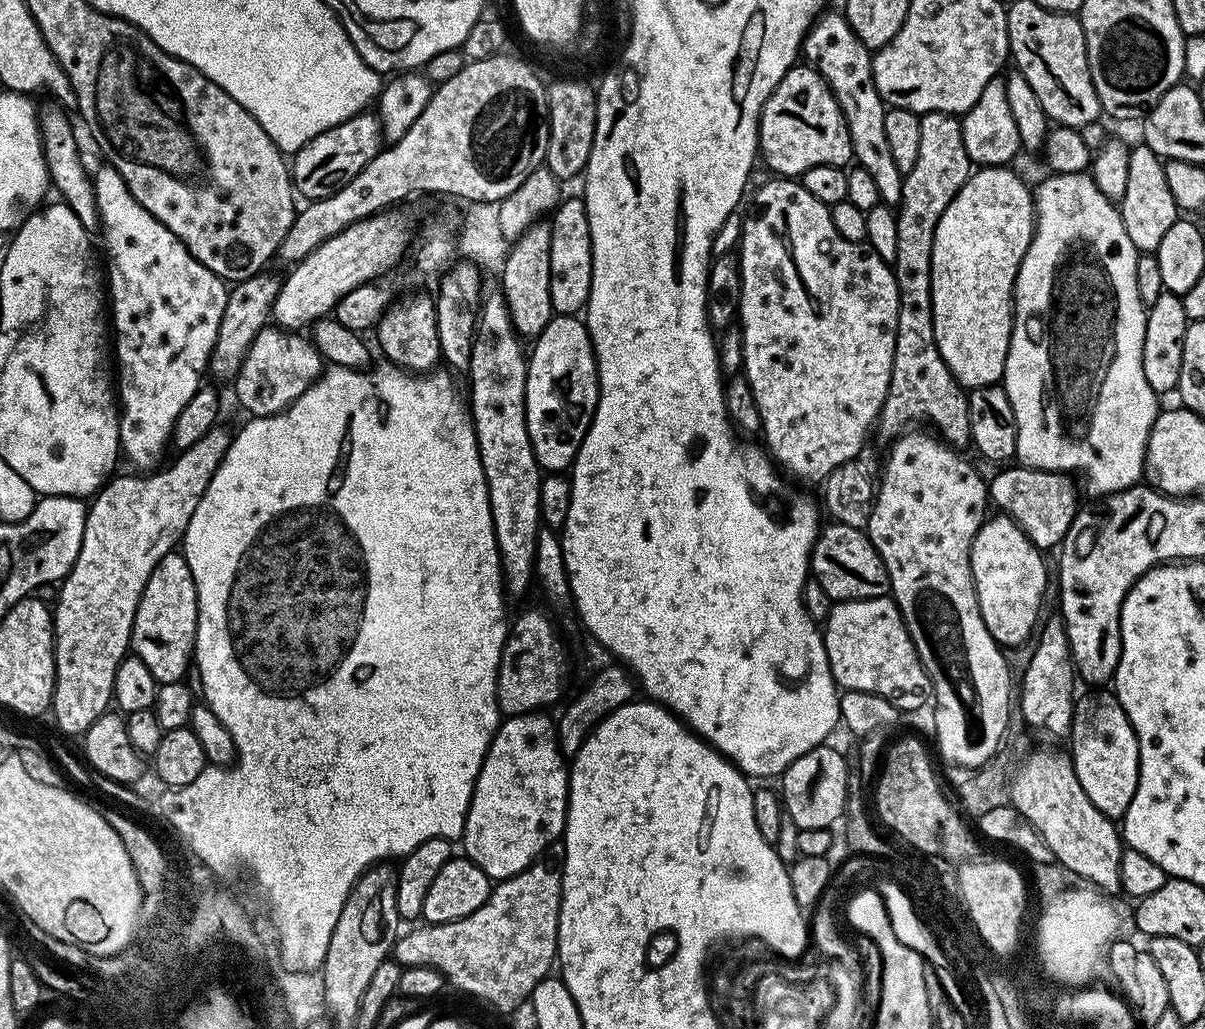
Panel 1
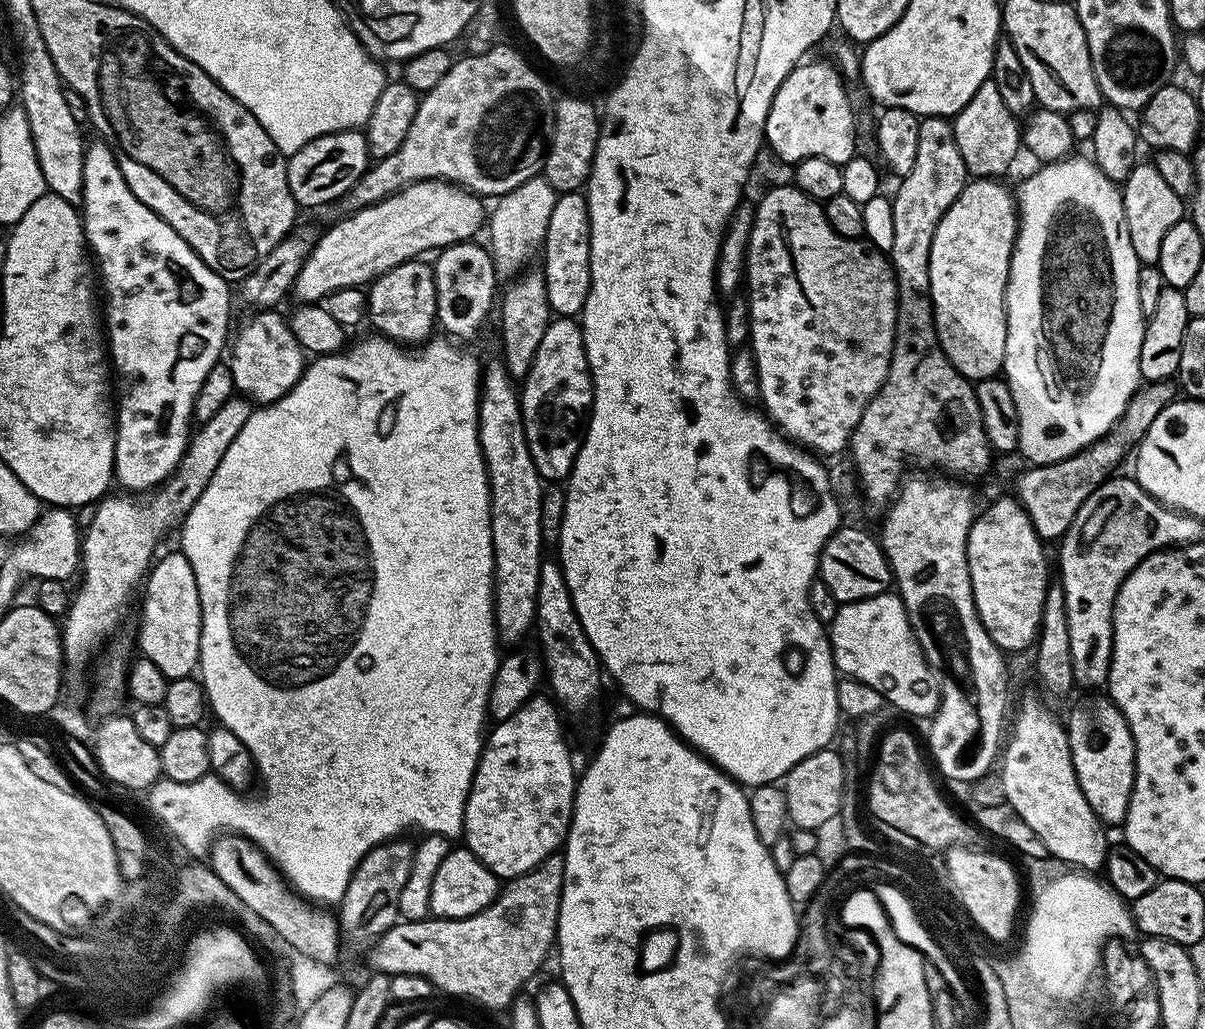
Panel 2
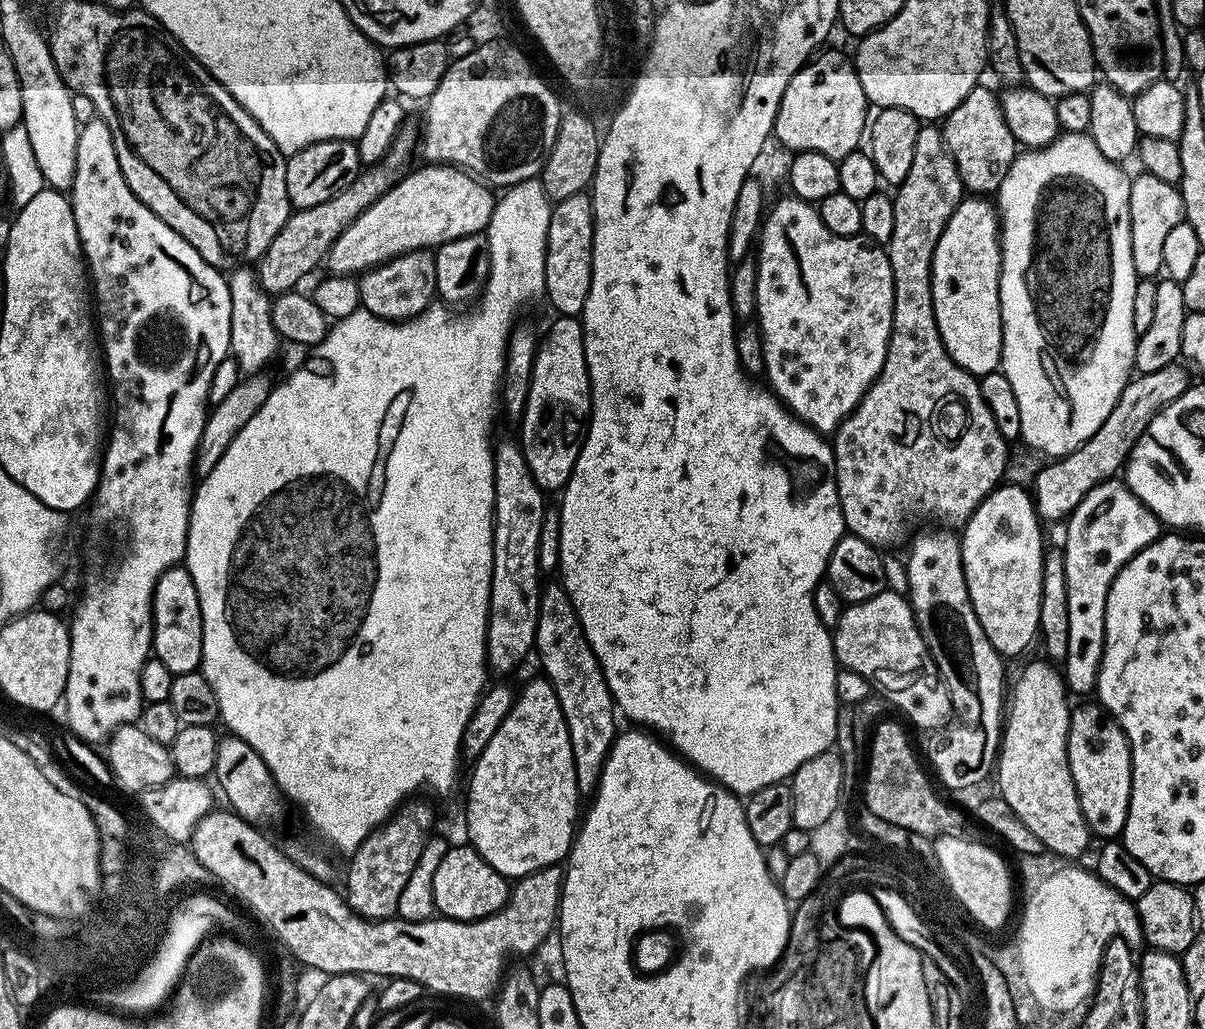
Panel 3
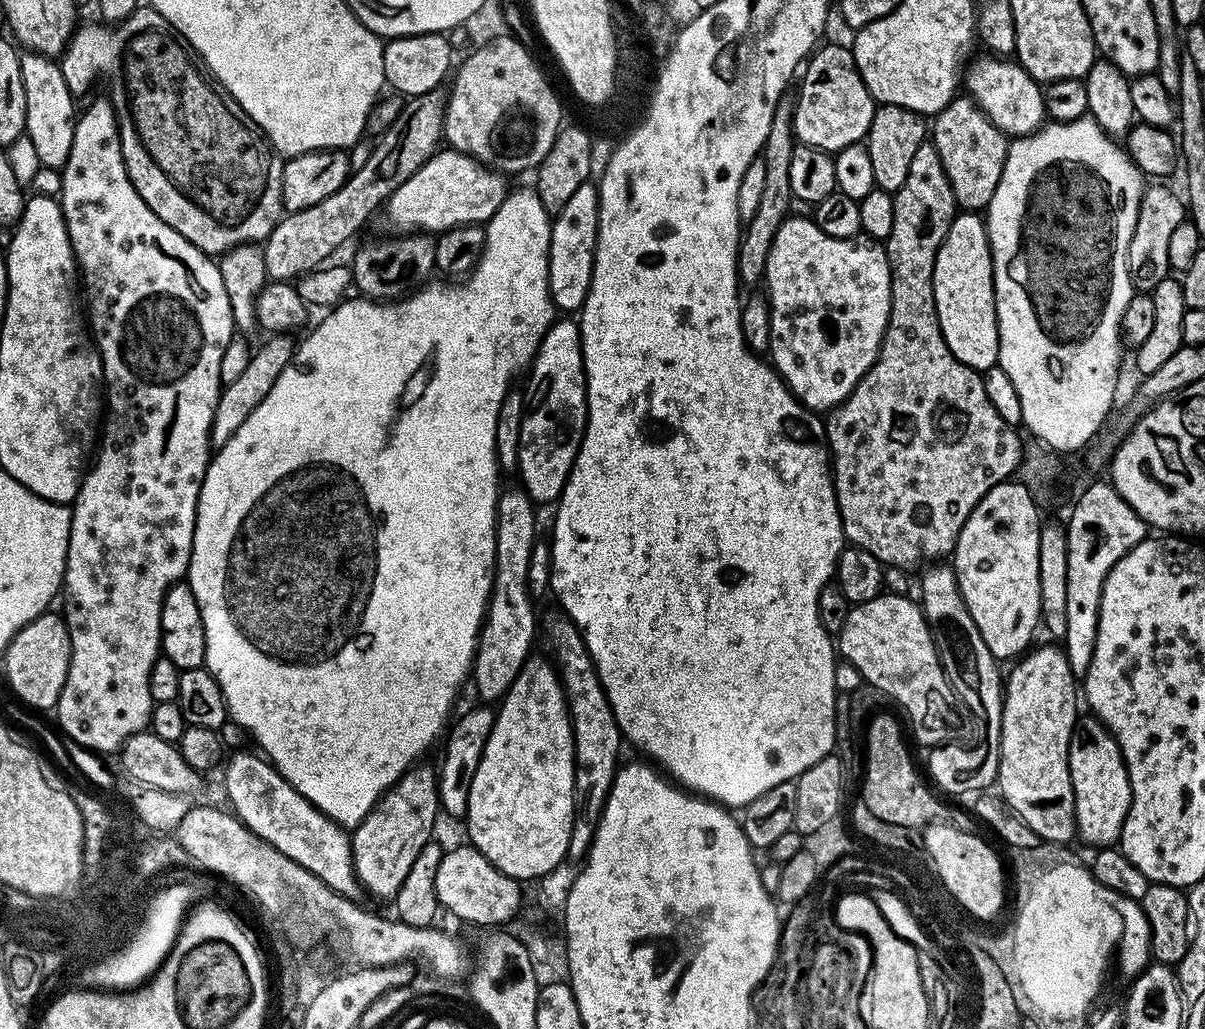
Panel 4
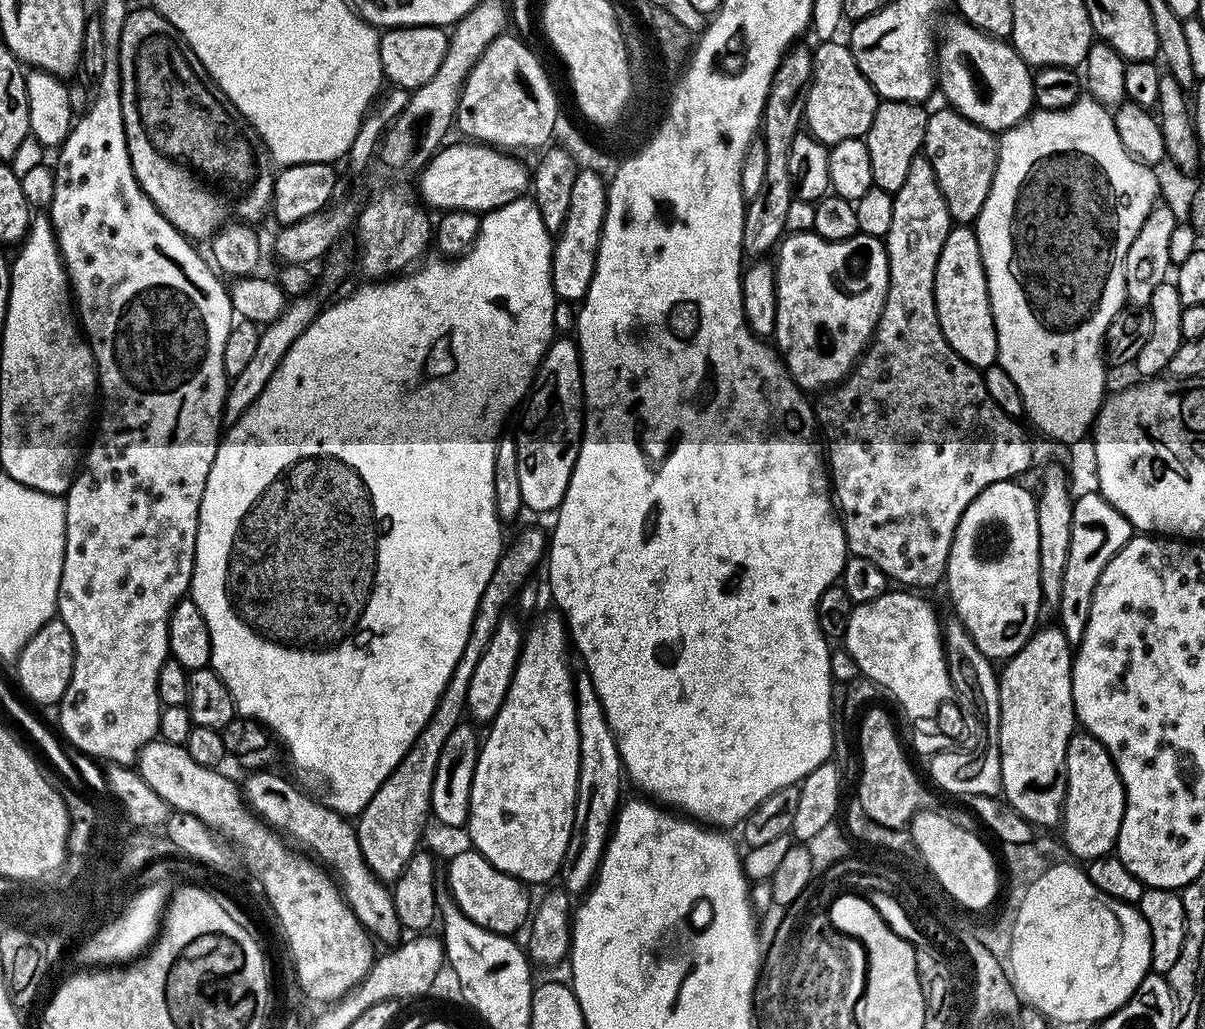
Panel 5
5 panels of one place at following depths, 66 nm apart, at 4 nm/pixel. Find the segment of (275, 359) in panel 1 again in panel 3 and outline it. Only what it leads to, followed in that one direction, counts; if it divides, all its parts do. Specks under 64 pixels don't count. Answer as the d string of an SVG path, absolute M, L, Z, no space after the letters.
M251 267L231 269L227 277L230 290L230 354L238 362L241 373L260 374L276 356L282 339L274 328L269 293L260 287L260 277Z

